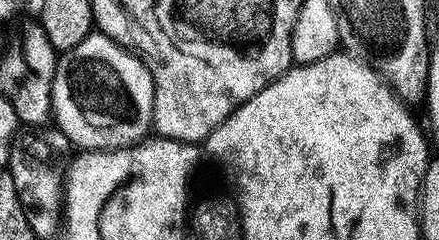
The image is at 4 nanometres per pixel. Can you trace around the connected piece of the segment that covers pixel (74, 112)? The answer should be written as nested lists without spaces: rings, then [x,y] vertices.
[[[90,34],[70,52],[60,53],[52,119],[70,145],[90,152],[114,152],[140,144],[153,128],[154,106],[153,79],[144,59],[111,38]]]

